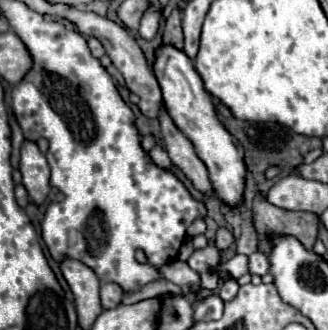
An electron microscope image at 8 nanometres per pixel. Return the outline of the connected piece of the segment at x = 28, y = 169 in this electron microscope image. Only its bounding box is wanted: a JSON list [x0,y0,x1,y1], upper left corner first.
[20,141,50,203]

